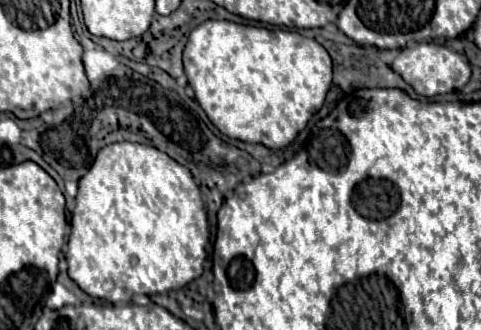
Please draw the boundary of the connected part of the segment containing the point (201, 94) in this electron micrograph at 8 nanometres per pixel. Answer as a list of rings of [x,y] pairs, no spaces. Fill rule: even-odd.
[[[206,21],[188,35],[184,47],[184,73],[188,85],[194,89],[196,101],[222,135],[244,143],[282,149],[296,139],[310,117],[324,105],[332,83],[332,59],[318,41],[302,37],[296,31],[270,31],[232,21]]]

